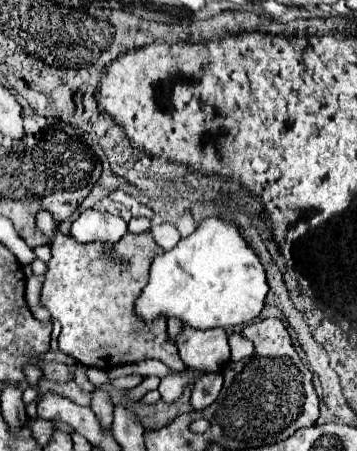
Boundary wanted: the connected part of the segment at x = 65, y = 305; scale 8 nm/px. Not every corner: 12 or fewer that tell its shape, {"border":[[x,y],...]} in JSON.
{"border":[[49,212],[41,304],[59,350],[103,372],[185,370],[133,300],[163,252],[151,232],[81,244]]}

